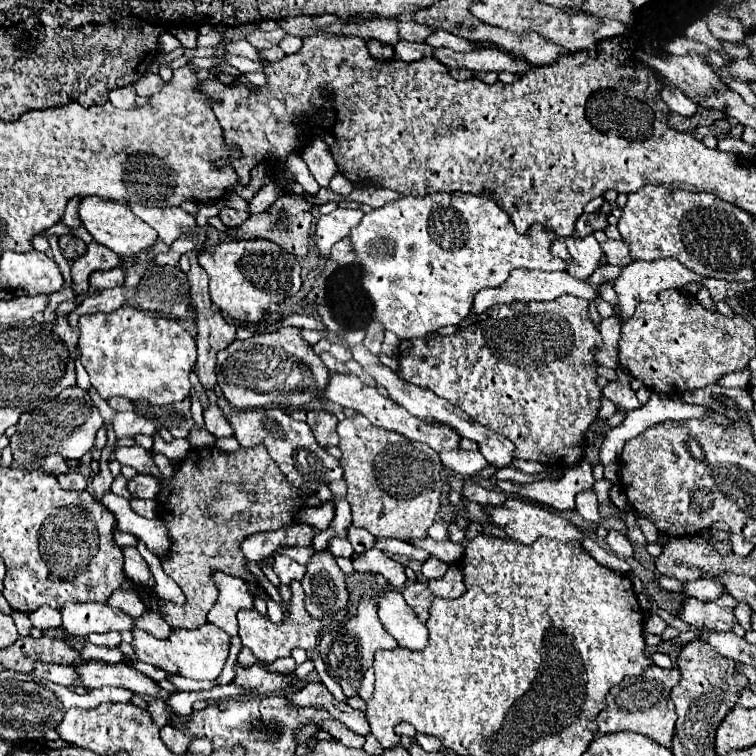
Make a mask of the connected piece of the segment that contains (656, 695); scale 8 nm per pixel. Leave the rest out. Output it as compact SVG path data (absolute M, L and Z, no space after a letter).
M657 666L647 668L639 678L625 678L621 684L617 684L613 690L607 694L607 708L599 712L597 724L599 724L599 734L611 734L611 732L639 732L655 740L657 744L671 748L671 738L673 738L673 728L675 728L675 706L671 702L671 688L679 684L679 670L663 670Z

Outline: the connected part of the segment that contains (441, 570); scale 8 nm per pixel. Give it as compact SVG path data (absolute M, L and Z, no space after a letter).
M429 556L425 562L423 562L423 576L427 580L435 580L435 578L441 578L445 576L447 572L447 562L439 560L437 556Z

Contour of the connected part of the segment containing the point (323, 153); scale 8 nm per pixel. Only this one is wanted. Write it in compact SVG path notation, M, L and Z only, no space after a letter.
M313 138L303 150L301 150L301 158L305 160L305 164L309 166L313 178L319 182L321 188L329 188L331 178L337 174L337 164L333 160L333 156L329 154L325 142L321 138Z

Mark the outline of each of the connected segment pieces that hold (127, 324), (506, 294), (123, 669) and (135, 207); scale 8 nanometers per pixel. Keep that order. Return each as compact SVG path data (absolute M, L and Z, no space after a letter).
M123 306L117 312L95 312L79 318L81 362L91 378L91 386L109 400L113 396L131 402L145 400L151 406L167 406L189 396L189 374L197 362L193 336L175 320Z
M513 270L511 276L505 280L505 284L497 286L497 288L485 288L481 292L477 292L475 300L473 300L473 310L471 316L479 316L481 312L485 312L487 308L491 308L493 304L513 304L515 300L519 302L549 302L555 300L563 294L571 294L577 298L585 298L585 300L595 300L599 296L599 288L601 284L593 286L593 284L585 284L573 276L569 276L567 272L543 272L543 270Z
M85 660L75 666L79 680L85 688L95 690L101 686L121 686L129 688L141 696L159 696L167 698L169 692L161 690L155 680L147 678L145 674L137 672L127 664L107 664L101 660Z
M129 204L131 212L139 216L143 222L147 222L151 228L157 230L157 236L165 242L171 244L177 240L183 232L181 228L191 228L191 236L197 234L197 222L191 214L185 210L173 206L173 208L157 208L157 206L139 206L139 204Z

